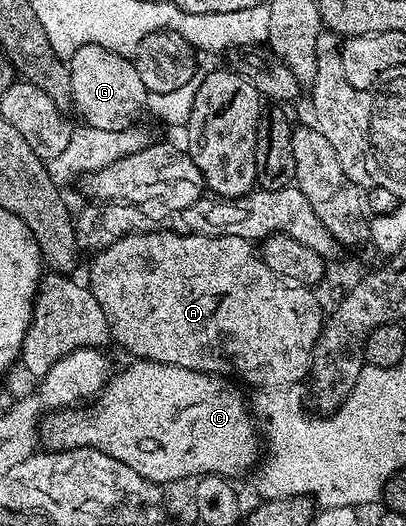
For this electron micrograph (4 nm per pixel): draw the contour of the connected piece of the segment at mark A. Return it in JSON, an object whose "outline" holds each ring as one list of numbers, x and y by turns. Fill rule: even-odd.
{"outline":[[148,229,125,235,113,244,98,250,92,257,94,259,93,264,89,267,87,286,92,291,95,301,99,301,99,309,103,309,103,317,107,317,112,342,126,347,133,357,150,359,167,365,179,365,183,369,206,371,209,375,232,377,242,384,250,383,253,387,261,387,257,389,289,389,297,385,293,383,299,382,300,379,304,380,308,376,315,341,323,326,321,303,313,296,314,292,310,288,279,279,271,269,267,269,258,248,243,237,180,235,180,233,168,229,162,229,162,231]]}

